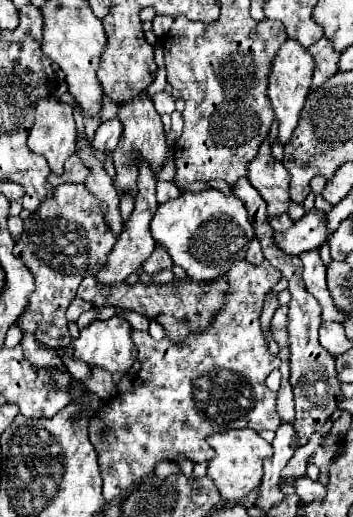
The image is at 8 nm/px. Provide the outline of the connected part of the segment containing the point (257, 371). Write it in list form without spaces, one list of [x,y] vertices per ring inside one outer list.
[[[239,261],[233,263],[233,267],[227,271],[227,277],[229,293],[225,295],[225,307],[217,313],[217,319],[211,323],[211,327],[201,335],[191,335],[183,345],[173,345],[167,337],[155,341],[149,333],[133,331],[133,343],[139,349],[137,359],[141,363],[141,371],[137,373],[137,379],[133,379],[133,391],[115,395],[105,403],[105,407],[101,407],[97,415],[99,425],[105,429],[105,437],[103,443],[93,443],[93,447],[99,455],[105,501],[117,501],[135,483],[135,479],[151,477],[155,463],[161,459],[173,461],[175,455],[185,455],[195,463],[209,461],[213,457],[213,449],[205,441],[207,435],[243,427],[249,427],[257,433],[265,429],[277,431],[281,425],[281,417],[277,413],[277,393],[269,391],[265,385],[267,375],[273,369],[279,369],[281,361],[269,351],[259,325],[265,295],[273,291],[281,273],[269,261],[263,261],[261,265]]]

